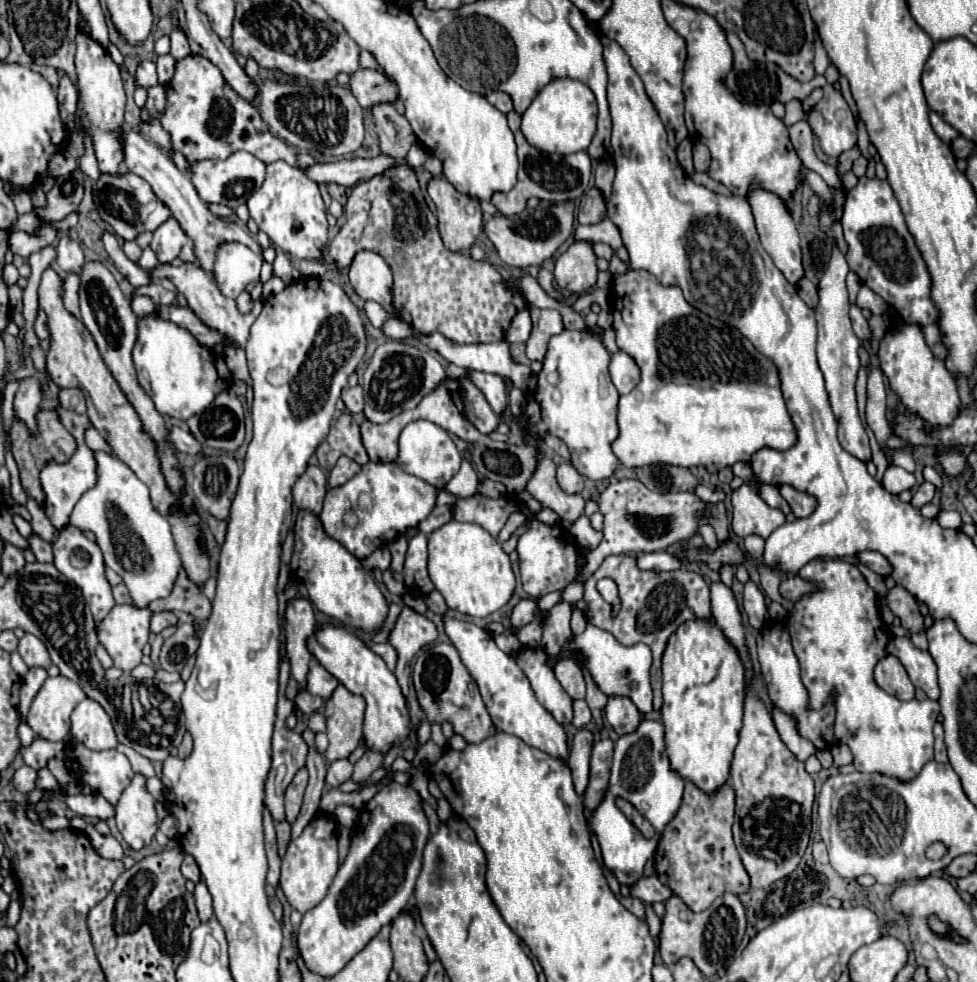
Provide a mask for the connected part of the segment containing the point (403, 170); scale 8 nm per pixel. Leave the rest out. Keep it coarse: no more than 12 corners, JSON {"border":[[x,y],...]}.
{"border":[[415,172],[359,182],[321,262],[371,250],[413,330],[499,342],[525,308],[443,246]]}

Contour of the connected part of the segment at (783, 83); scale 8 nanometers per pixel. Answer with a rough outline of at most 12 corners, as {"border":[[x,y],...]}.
{"border":[[735,36],[735,74],[725,86],[743,104],[805,100],[825,78],[797,82],[779,66],[751,62]]}

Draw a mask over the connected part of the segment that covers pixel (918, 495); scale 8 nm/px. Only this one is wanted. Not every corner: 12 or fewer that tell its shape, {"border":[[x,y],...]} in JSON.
{"border":[[929,482],[917,488],[911,504],[921,508],[935,496],[935,486]]}

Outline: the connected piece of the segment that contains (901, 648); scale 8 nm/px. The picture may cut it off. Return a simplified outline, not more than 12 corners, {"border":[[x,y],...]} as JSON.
{"border":[[889,636],[897,656],[915,688],[939,698],[937,666],[911,638]]}

